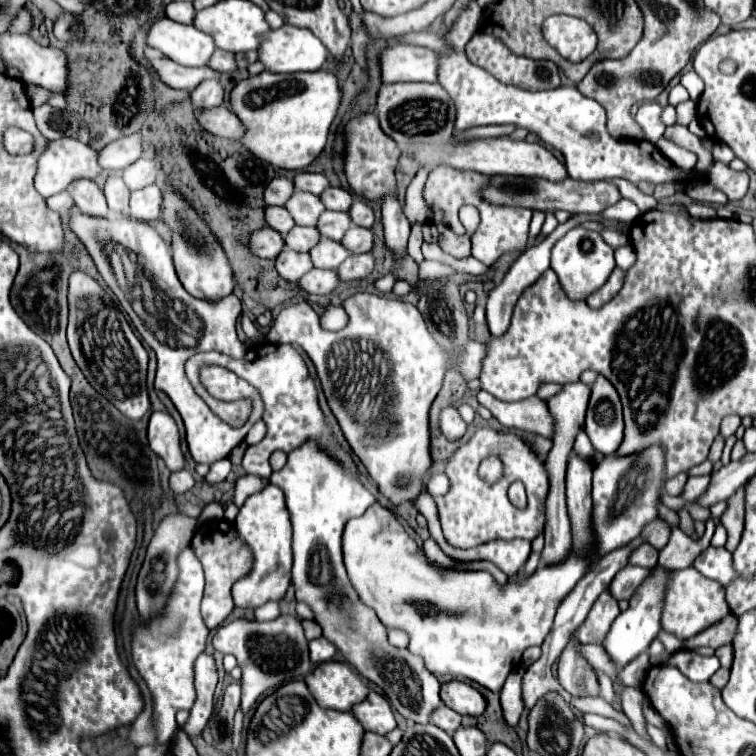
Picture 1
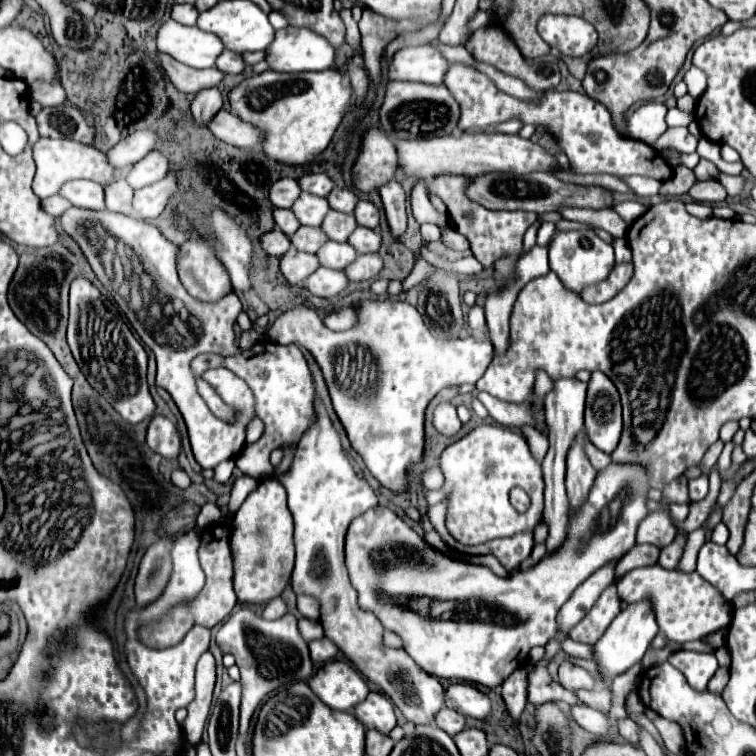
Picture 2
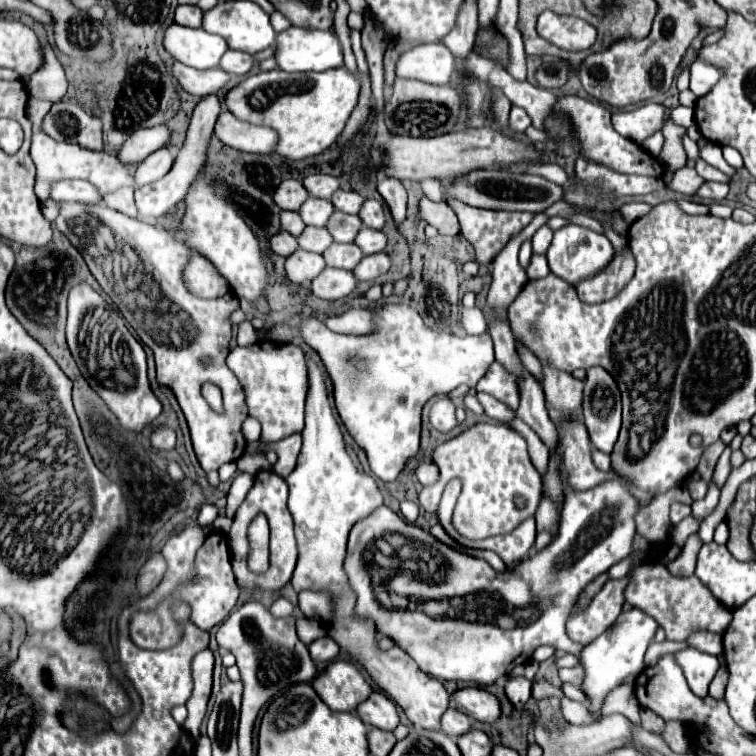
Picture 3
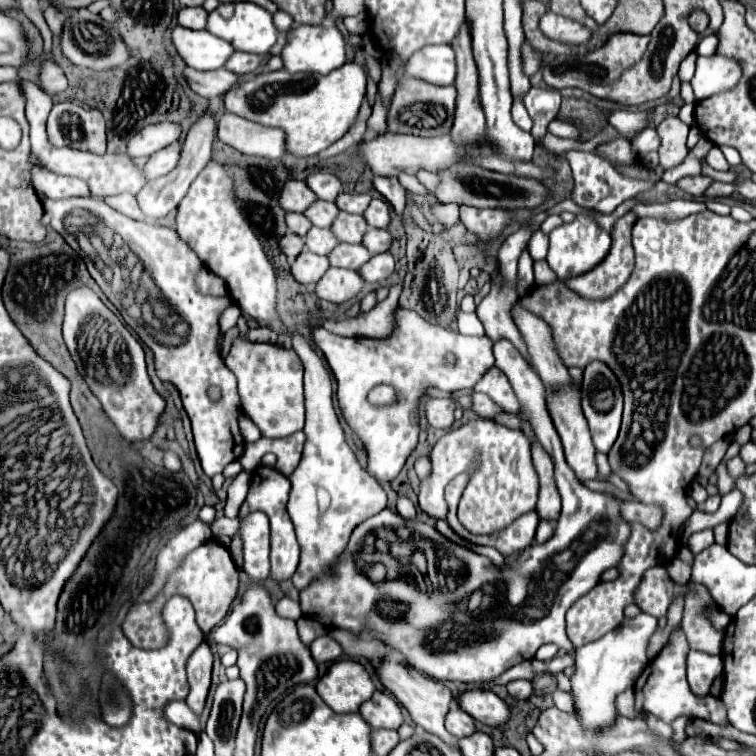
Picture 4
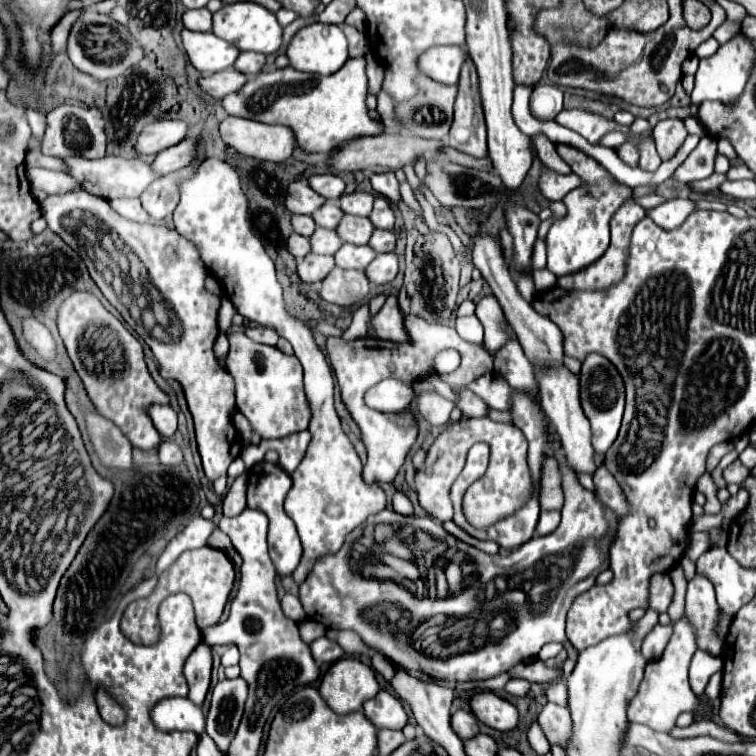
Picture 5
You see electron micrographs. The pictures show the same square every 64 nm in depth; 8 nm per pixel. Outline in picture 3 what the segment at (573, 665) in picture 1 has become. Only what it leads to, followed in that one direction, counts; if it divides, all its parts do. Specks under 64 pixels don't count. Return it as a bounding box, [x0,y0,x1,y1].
[560,668,584,686]

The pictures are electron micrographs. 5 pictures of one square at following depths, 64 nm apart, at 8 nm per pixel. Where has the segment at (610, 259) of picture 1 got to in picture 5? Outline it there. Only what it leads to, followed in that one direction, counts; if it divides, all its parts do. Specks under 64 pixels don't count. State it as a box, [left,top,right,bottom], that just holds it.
[546,146,654,276]

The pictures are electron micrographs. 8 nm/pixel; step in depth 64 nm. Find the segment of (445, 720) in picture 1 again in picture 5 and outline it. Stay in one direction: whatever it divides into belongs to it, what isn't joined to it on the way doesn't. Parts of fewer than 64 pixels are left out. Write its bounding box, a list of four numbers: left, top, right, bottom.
[450,710,480,740]

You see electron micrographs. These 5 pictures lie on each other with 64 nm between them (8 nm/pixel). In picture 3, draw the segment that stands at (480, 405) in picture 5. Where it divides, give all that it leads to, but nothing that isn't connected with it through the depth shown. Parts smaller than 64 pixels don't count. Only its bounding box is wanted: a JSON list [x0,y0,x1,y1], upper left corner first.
[476,392,516,424]

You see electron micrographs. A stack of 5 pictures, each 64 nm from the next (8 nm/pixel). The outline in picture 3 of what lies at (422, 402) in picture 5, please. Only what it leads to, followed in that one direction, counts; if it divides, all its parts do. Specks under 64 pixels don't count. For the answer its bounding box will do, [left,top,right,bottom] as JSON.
[430,398,458,434]

